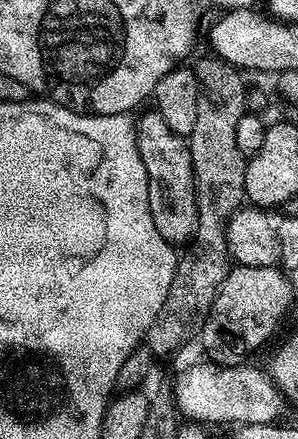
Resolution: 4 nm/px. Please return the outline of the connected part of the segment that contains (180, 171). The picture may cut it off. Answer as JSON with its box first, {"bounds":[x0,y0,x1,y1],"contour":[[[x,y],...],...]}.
{"bounds":[135,108,198,230],"contour":[[[150,108],[140,118],[138,116],[135,126],[139,157],[142,158],[148,175],[148,197],[154,226],[158,226],[161,230],[195,229],[198,206],[194,194],[194,170],[187,141],[174,134],[160,112],[154,108]]]}

